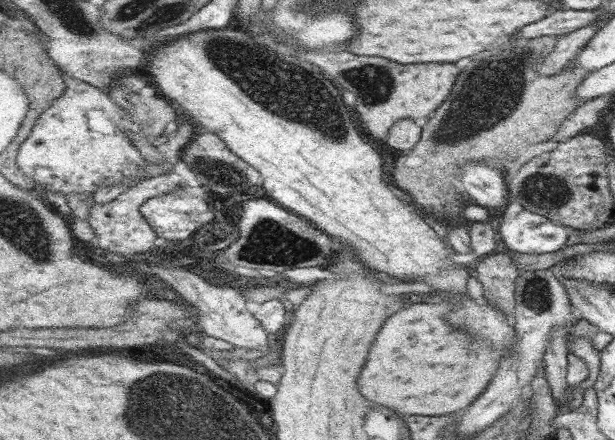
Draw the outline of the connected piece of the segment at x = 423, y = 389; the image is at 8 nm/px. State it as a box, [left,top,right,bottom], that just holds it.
[360,303,500,415]

